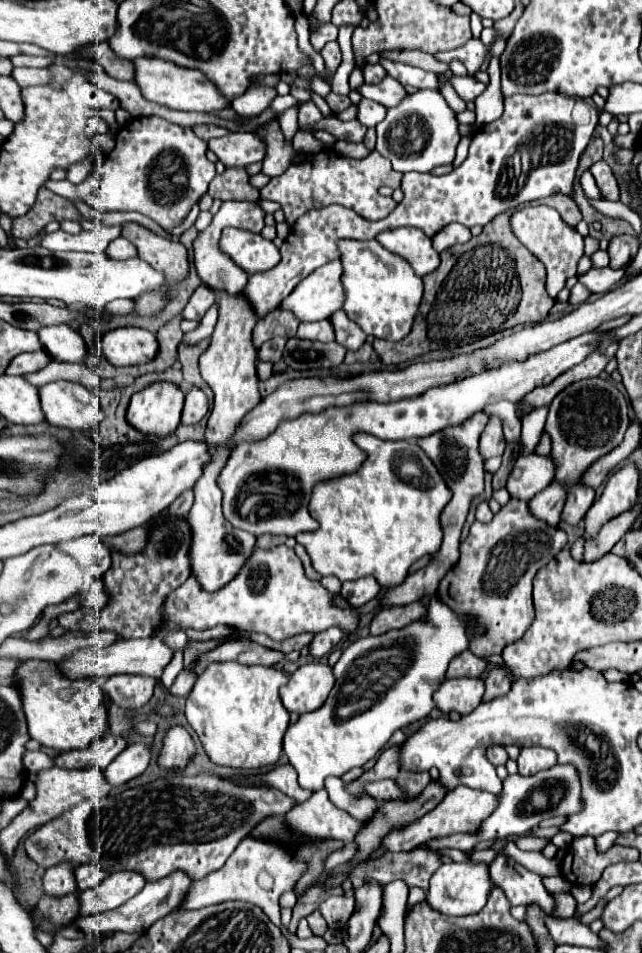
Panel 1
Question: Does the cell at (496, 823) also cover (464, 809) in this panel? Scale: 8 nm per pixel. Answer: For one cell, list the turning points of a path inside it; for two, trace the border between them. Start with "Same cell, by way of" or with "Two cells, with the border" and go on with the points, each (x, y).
Two cells, with the border (426, 844), (432, 839), (441, 839), (453, 834), (477, 831), (482, 821), (489, 817), (497, 807), (495, 794)

